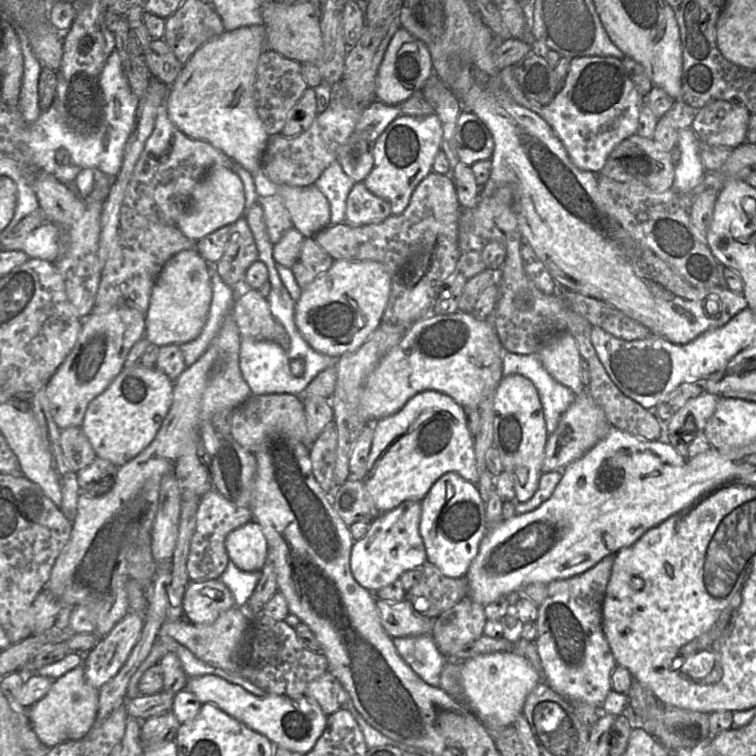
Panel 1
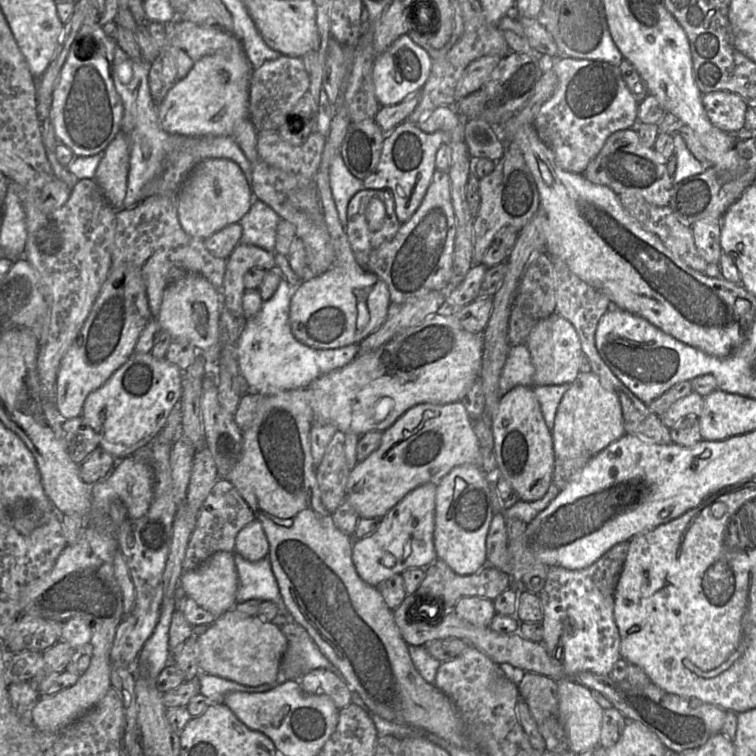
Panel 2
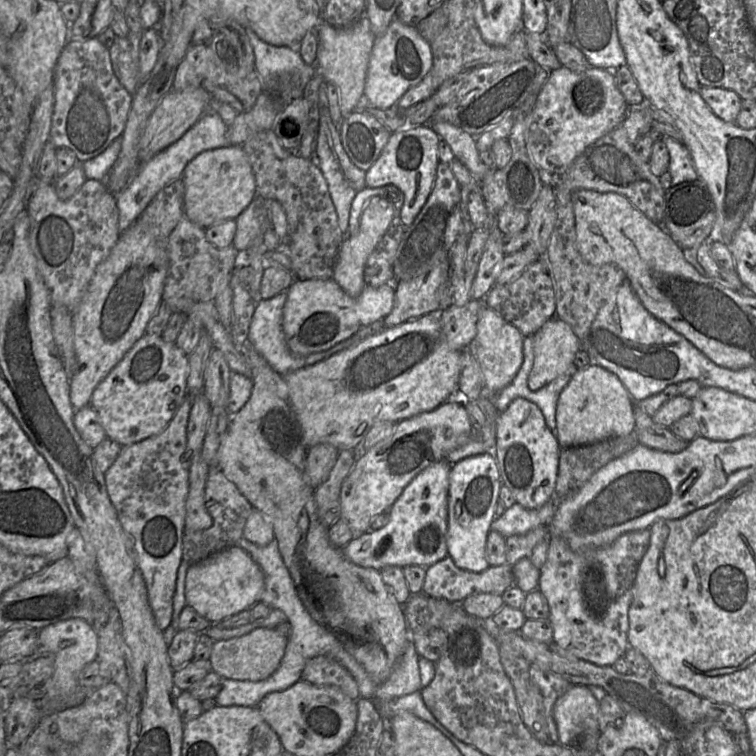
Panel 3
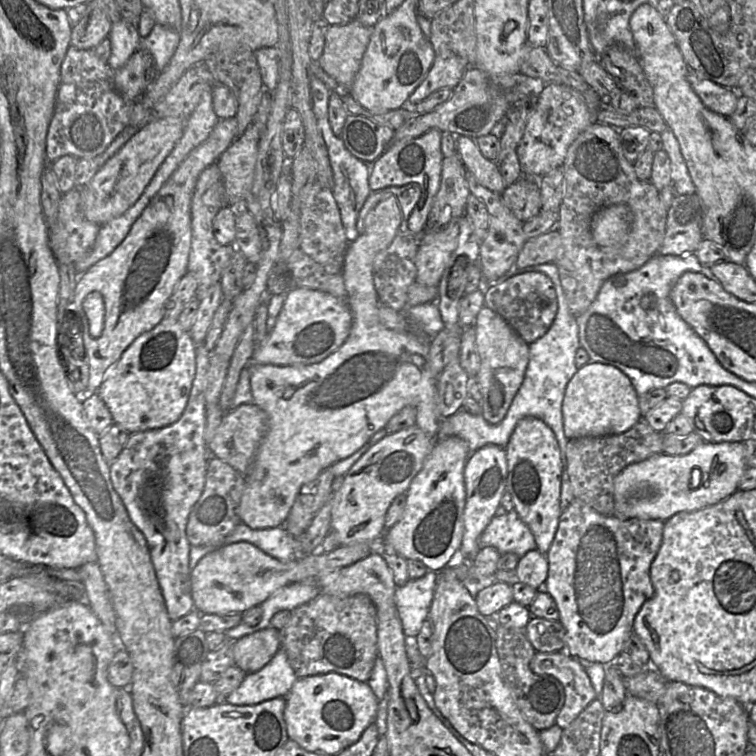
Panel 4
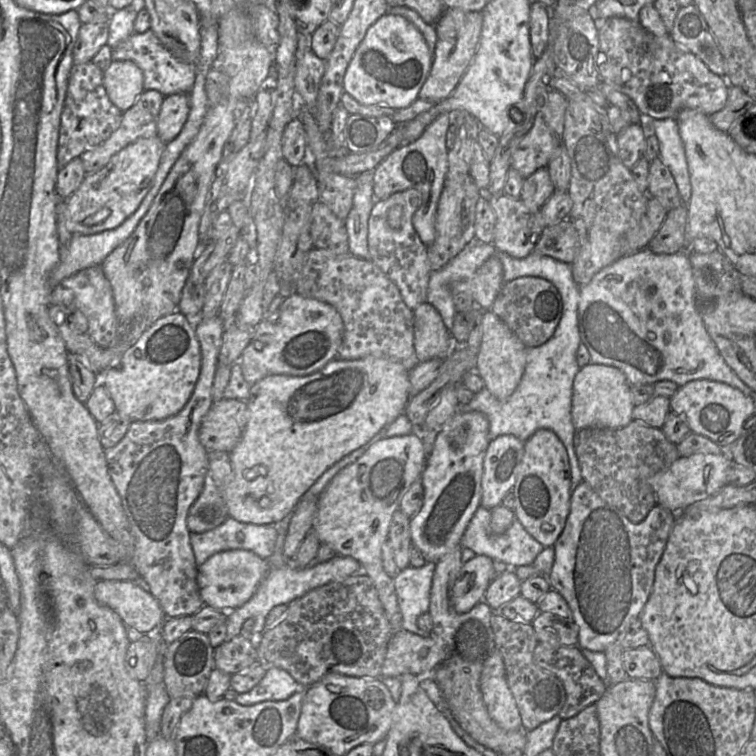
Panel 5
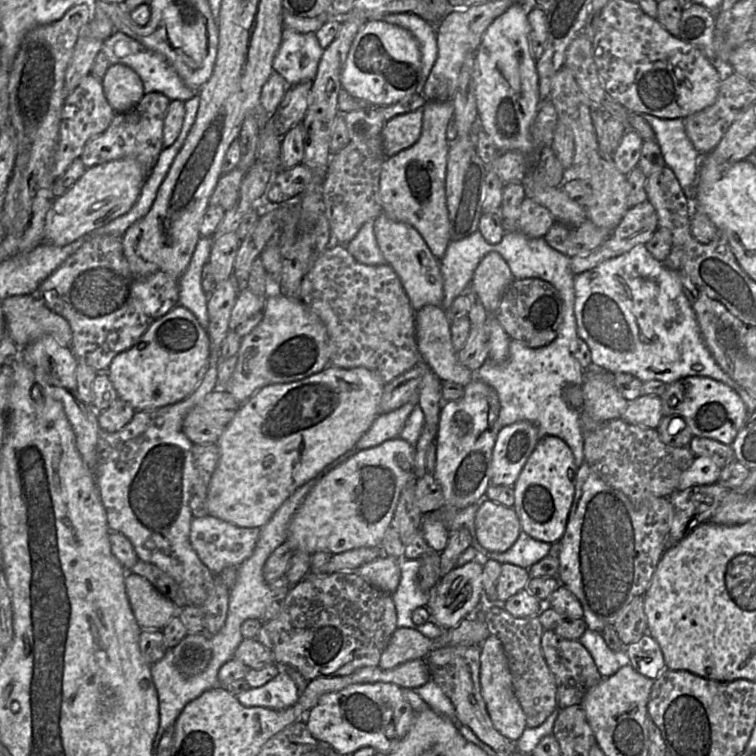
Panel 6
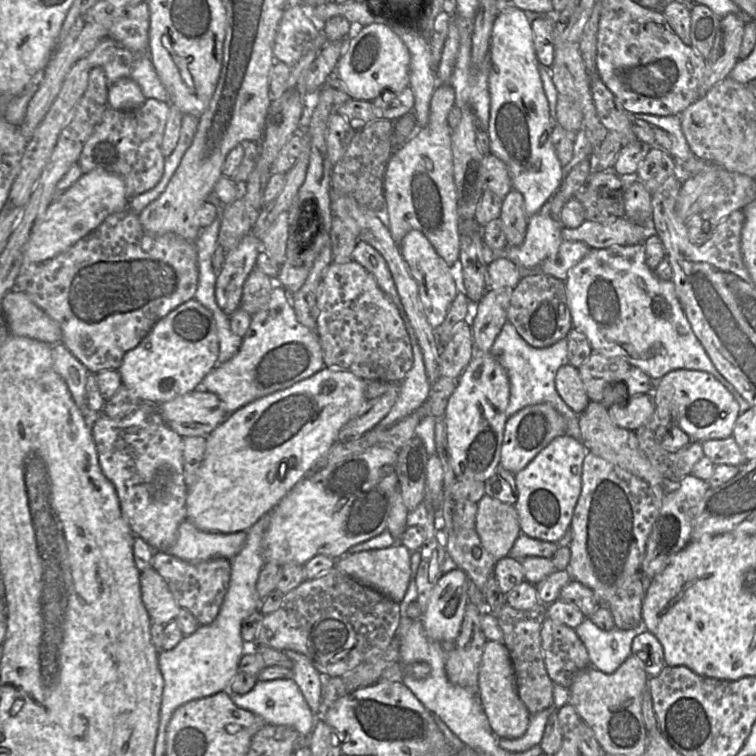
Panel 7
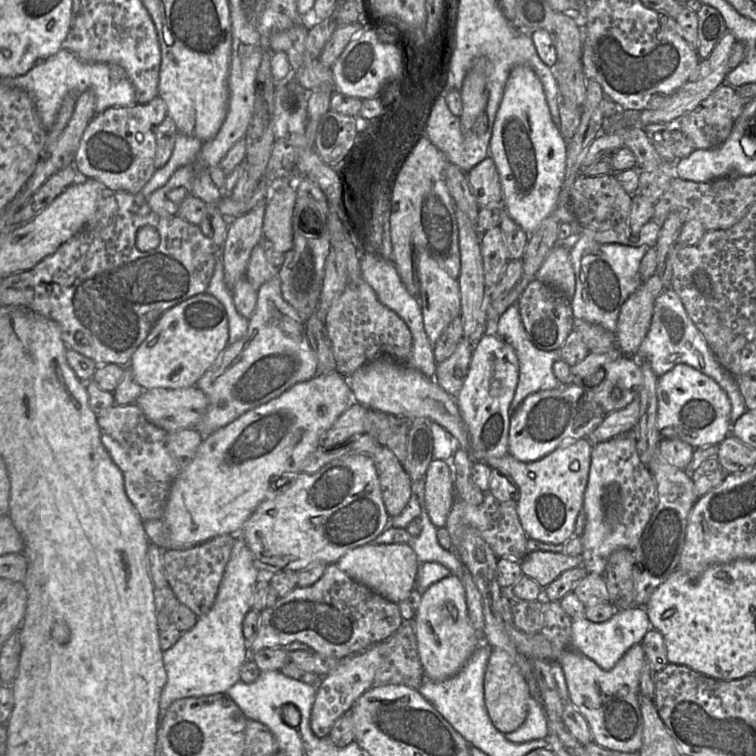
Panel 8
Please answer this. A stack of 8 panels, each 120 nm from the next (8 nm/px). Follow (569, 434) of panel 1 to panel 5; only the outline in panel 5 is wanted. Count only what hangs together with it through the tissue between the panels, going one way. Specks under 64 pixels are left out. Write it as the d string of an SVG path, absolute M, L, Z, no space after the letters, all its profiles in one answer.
M588 363L580 368L573 382L572 422L576 430L583 428L619 429L632 420L634 408L631 385L625 374L614 366Z

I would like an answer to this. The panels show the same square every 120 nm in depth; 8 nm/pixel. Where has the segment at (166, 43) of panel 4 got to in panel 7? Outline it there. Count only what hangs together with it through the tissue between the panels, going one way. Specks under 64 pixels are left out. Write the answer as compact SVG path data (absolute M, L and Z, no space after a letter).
M106 38L85 57L91 67L99 66L104 70L107 88L120 78L130 78L140 86L146 99L170 103L148 54L132 52L118 41Z

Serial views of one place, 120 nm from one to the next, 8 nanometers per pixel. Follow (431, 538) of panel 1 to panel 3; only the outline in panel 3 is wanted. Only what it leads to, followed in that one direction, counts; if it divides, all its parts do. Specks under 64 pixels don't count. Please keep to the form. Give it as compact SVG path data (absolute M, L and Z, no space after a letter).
M483 453L467 457L452 464L449 474L447 552L454 564L461 569L482 572L490 565L485 556L485 546L491 524L495 519L495 506L499 498L502 480L495 455Z

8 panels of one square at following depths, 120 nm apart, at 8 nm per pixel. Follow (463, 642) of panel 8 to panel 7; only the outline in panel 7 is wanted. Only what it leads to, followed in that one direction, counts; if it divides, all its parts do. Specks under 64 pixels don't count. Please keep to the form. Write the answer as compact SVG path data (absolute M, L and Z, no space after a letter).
M460 568L441 576L427 601L421 617L428 638L443 644L457 639L468 604L469 578Z

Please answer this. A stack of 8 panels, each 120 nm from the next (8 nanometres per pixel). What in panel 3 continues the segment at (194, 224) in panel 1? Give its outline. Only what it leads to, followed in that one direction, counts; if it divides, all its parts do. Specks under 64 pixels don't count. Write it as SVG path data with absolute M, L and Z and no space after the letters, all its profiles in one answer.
M240 145L205 151L193 159L182 174L184 213L198 226L210 226L237 217L256 197L255 176L249 158Z

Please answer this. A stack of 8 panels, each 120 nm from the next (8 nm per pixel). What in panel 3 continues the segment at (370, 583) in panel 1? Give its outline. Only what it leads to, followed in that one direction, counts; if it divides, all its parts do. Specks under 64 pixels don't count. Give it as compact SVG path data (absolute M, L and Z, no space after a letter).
M446 460L431 464L420 472L390 507L389 522L376 531L352 538L341 550L361 567L381 570L385 566L429 567L448 556L448 492L451 464Z

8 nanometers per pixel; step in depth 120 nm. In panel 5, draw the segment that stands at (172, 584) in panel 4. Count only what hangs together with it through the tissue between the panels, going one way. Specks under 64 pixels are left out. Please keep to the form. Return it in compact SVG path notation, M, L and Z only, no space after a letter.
M216 315L203 319L196 326L200 344L201 369L189 401L174 416L160 421L132 422L124 438L114 447L105 450L110 478L121 499L134 539L131 563L138 571L143 585L158 600L167 618L192 616L205 606L197 584L198 565L191 545L187 516L198 498L208 471L208 451L199 440L200 425L213 404L212 387L218 366L225 322Z

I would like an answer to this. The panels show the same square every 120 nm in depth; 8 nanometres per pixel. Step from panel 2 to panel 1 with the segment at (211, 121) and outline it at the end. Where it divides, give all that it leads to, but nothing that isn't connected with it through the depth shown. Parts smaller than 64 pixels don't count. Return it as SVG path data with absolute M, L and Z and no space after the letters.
M265 25L225 30L196 50L170 85L166 98L168 116L181 132L210 143L244 167L252 177L262 169L262 158L270 137L257 113L254 99L256 67L265 50Z

